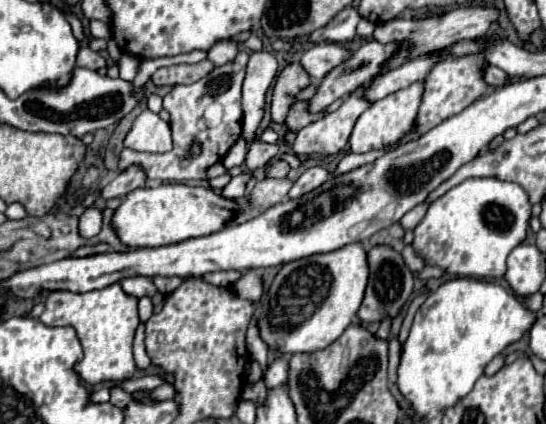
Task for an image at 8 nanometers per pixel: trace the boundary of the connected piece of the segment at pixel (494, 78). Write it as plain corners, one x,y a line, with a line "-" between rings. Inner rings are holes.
486,64
486,66
484,66
484,82
486,82
488,86
500,88
500,86
506,84
506,78
508,78
508,74
506,74
504,70
500,70
500,68
492,66
492,64

